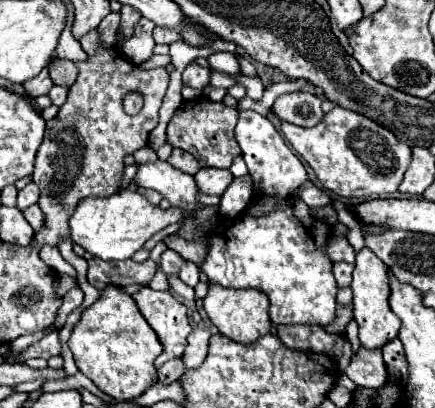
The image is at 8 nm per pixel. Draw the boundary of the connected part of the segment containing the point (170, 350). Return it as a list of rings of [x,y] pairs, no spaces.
[[[144,286],[132,296],[142,316],[152,326],[152,330],[158,334],[160,344],[164,346],[154,366],[160,368],[164,362],[180,358],[186,348],[186,338],[192,332],[186,306],[172,292],[156,292],[148,286]]]

